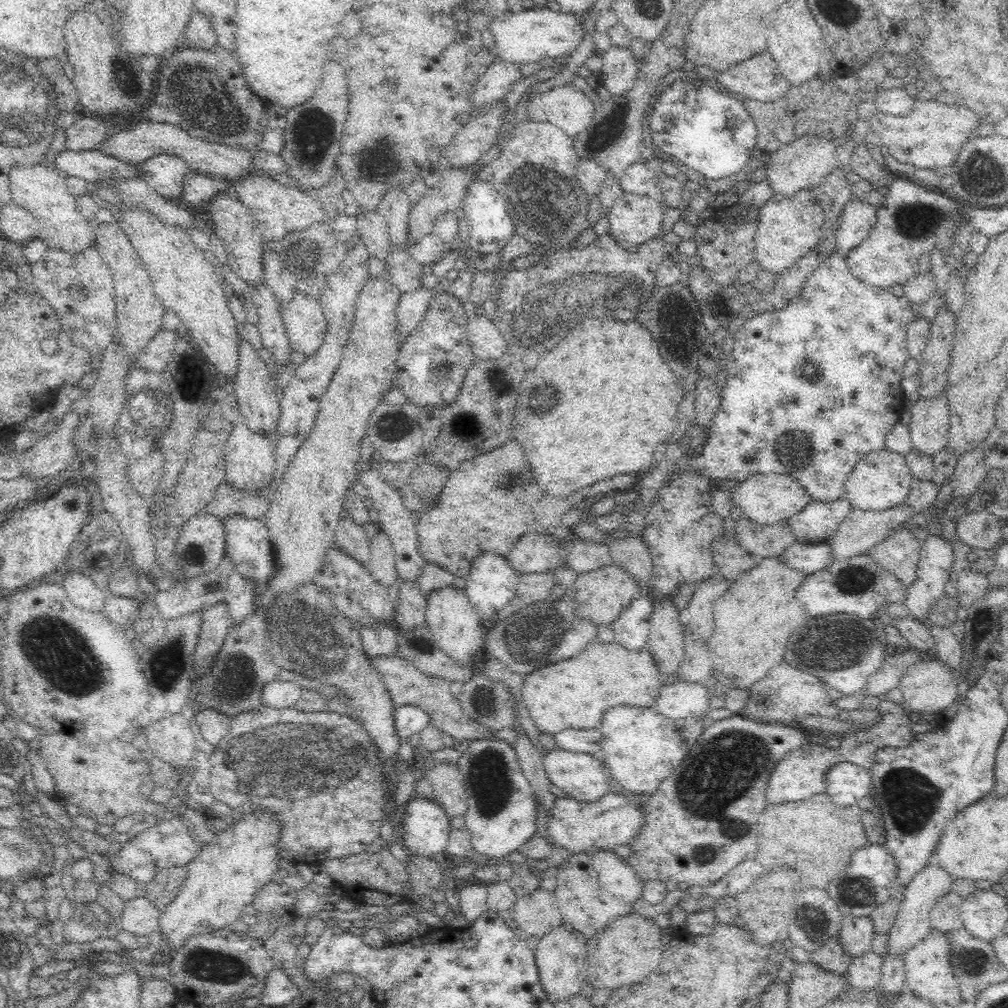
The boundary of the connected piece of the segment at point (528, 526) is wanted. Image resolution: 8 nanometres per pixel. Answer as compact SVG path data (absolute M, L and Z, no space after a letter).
M507 442L500 448L462 462L462 464L458 465L458 469L450 471L450 477L438 496L438 504L426 513L416 513L414 515L414 517L418 517L415 522L416 535L419 552L422 559L424 559L425 565L434 564L445 572L450 572L454 577L466 578L474 558L482 555L482 552L492 552L506 559L510 548L514 546L514 542L519 540L521 536L528 533L538 533L539 535L550 532L557 533L563 528L560 521L562 516L574 511L574 507L585 499L605 493L629 491L646 474L646 472L641 472L612 476L608 480L600 480L600 482L596 482L592 486L582 488L572 496L552 498L552 496L540 492L540 488L536 488L534 474L532 474L530 466L528 466L528 462L524 458L526 456L524 456L524 450L522 450L520 444Z

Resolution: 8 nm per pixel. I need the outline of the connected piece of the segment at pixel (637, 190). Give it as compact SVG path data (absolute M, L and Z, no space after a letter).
M646 162L628 165L620 183L626 193L646 195L662 203L663 194L658 188L658 176L646 167Z

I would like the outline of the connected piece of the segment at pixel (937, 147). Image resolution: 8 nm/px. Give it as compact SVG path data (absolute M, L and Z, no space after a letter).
M926 102L926 104L918 104L916 110L912 109L907 116L890 116L880 111L874 113L870 118L870 129L873 138L879 145L887 147L888 155L903 164L911 164L914 169L936 168L936 166L950 166L958 158L962 146L966 144L966 140L972 136L972 130L978 126L978 116L974 111L962 106L946 106L946 104L938 104L938 102Z

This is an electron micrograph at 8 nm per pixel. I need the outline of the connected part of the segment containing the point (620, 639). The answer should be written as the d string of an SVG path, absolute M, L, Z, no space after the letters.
M646 593L636 596L631 604L613 622L614 642L636 652L640 646L647 646L649 628L653 612L653 598Z

